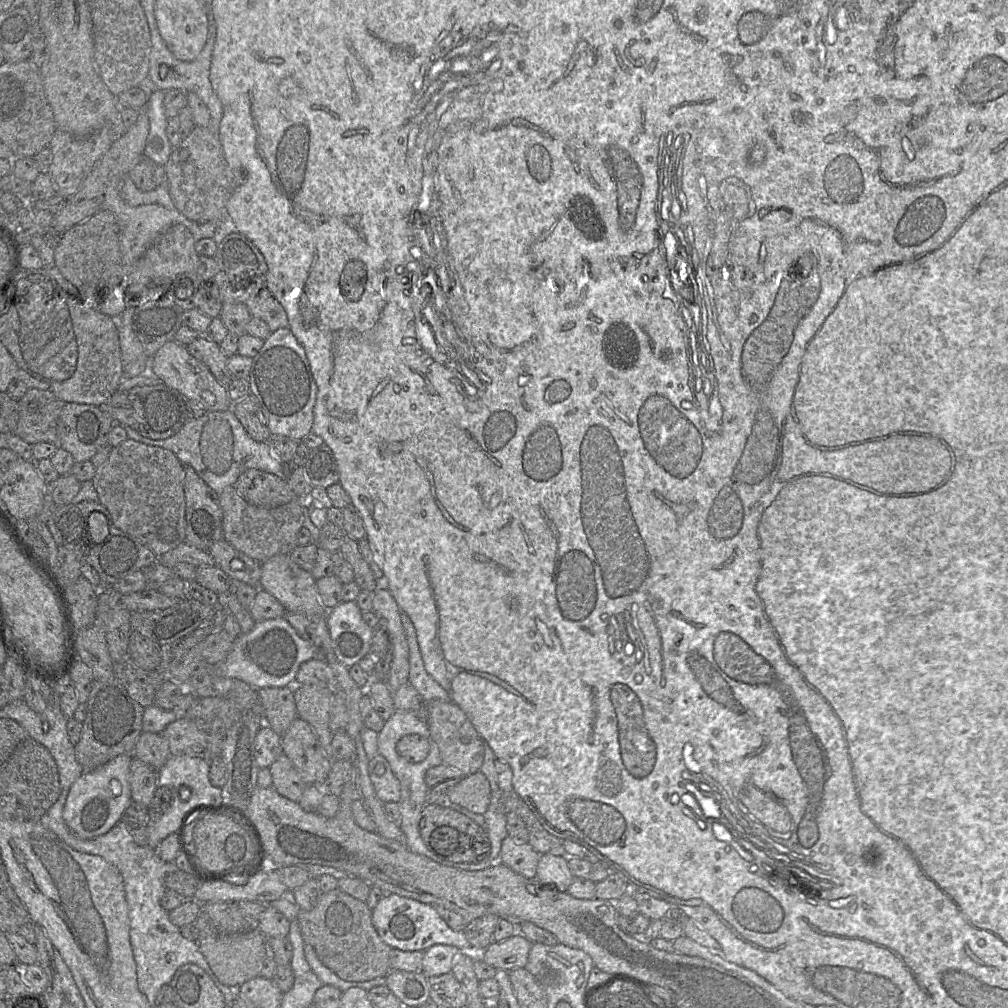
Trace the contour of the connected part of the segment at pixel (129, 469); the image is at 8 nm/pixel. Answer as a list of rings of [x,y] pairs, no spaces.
[[[128,438],[119,445],[112,447],[109,457],[96,468],[92,481],[98,495],[98,501],[106,507],[114,525],[136,538],[157,556],[161,556],[185,542],[186,502],[184,478],[185,466],[173,452]]]

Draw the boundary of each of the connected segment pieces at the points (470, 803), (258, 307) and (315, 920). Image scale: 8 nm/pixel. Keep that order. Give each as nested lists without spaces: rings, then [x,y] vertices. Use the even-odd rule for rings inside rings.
[[[481,770],[464,776],[460,782],[446,791],[446,794],[452,803],[476,814],[484,814],[491,803],[490,784]]]
[[[265,287],[245,305],[253,317],[263,320],[269,326],[271,332],[289,326],[284,308]]]
[[[336,888],[327,893],[322,893],[313,909],[309,911],[300,909],[297,920],[303,940],[314,948],[320,961],[340,978],[351,982],[363,982],[377,977],[386,977],[389,973],[389,954],[393,948],[383,942],[378,935],[372,923],[372,910],[366,902]]]

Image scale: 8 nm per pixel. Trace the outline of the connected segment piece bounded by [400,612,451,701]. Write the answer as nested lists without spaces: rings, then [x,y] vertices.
[[[401,612],[400,620],[403,625],[409,651],[409,684],[413,686],[424,701],[451,701],[448,693],[426,671],[417,642],[416,631],[411,619]]]

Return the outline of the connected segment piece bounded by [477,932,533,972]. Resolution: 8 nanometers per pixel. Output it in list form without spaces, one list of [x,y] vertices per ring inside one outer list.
[[[516,932],[502,942],[493,941],[477,957],[497,970],[509,972],[526,966],[532,944],[524,935]]]

